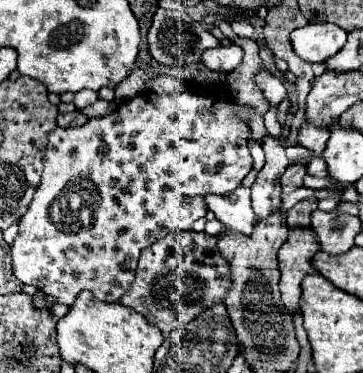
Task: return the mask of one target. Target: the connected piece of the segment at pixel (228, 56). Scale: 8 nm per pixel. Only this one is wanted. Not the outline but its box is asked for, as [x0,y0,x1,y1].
[202,45,244,73]

